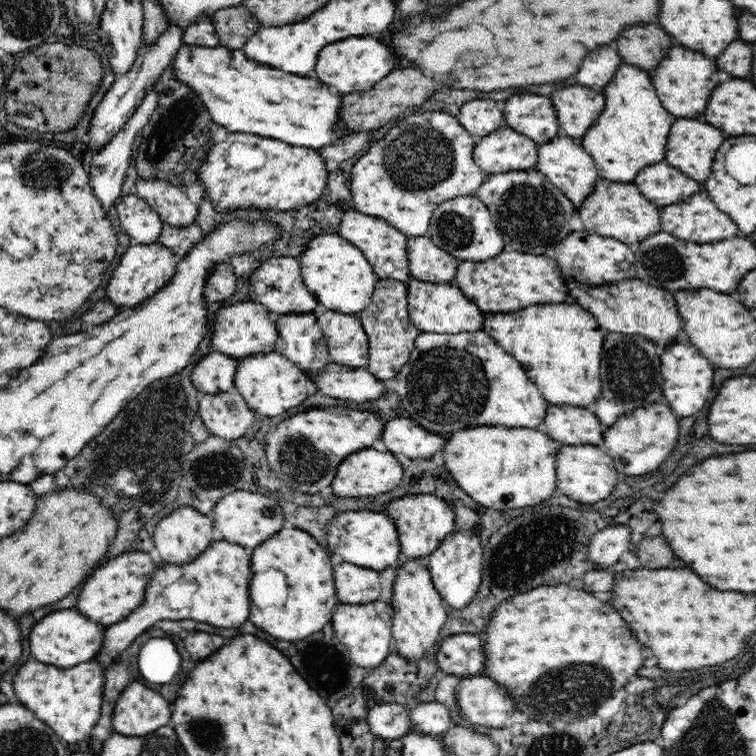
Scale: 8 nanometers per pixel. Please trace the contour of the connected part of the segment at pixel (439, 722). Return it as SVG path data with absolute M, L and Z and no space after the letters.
M440 702L415 703L409 712L409 719L415 732L442 736L452 722L448 710Z

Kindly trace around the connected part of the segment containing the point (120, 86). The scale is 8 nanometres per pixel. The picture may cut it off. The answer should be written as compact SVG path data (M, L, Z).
M170 22L167 27L160 33L156 40L149 45L143 43L136 55L136 62L126 73L114 75L114 82L111 83L109 90L106 92L101 102L94 110L90 128L88 130L89 142L92 148L101 150L105 144L111 141L111 138L130 120L130 117L138 106L142 104L144 96L148 90L157 84L161 74L164 73L173 63L173 56L176 50L182 46L184 28L176 25L176 22Z

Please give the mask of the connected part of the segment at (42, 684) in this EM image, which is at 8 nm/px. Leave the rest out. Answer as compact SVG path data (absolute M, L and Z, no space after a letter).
M82 662L66 670L48 663L22 664L14 676L12 686L24 708L44 720L66 742L84 744L92 727L98 722L98 710L104 694L104 674L100 674L100 666L96 666L96 662Z

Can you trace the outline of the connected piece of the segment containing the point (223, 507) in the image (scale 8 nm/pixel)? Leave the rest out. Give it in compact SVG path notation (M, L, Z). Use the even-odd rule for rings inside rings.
M246 490L225 494L224 498L220 498L213 506L210 517L213 520L213 528L222 534L222 540L242 546L249 551L256 549L261 542L272 538L276 531L286 526L278 501L257 492L246 492Z

